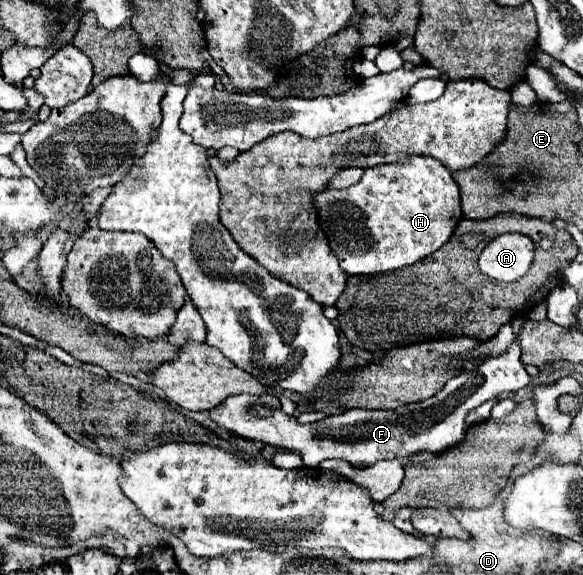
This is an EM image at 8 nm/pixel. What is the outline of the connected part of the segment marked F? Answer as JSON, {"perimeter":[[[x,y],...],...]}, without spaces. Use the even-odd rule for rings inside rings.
{"perimeter":[[[514,340],[504,356],[490,358],[472,370],[452,376],[446,382],[444,390],[434,398],[418,404],[404,404],[396,410],[352,408],[314,424],[300,424],[296,416],[288,416],[282,412],[280,400],[274,394],[238,394],[226,398],[226,402],[210,410],[208,416],[222,428],[228,428],[242,438],[254,438],[268,446],[300,454],[306,462],[306,468],[316,468],[320,460],[328,458],[340,458],[350,462],[352,466],[370,466],[378,460],[408,458],[418,452],[440,454],[442,450],[456,446],[458,442],[462,442],[468,428],[464,422],[468,410],[480,406],[486,400],[492,400],[502,392],[516,392],[524,388],[528,380],[530,376],[520,362],[518,340]]]}

